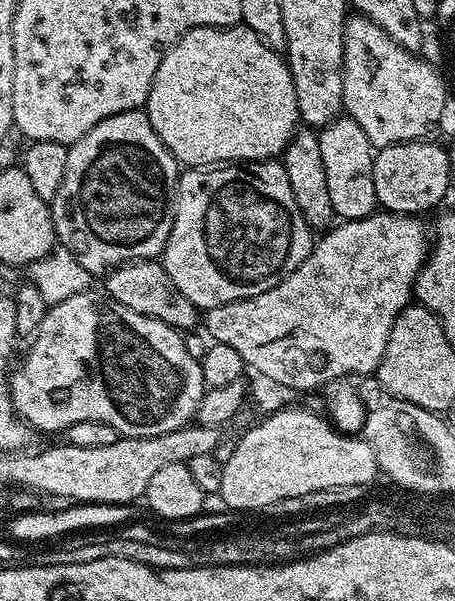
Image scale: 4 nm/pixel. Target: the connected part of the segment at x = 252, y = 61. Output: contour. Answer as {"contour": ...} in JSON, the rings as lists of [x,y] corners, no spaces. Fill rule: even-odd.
{"contour":[[[242,25],[186,31],[164,55],[153,77],[145,110],[159,140],[187,169],[274,160],[282,156],[301,123],[286,58],[265,45],[253,29]]]}

